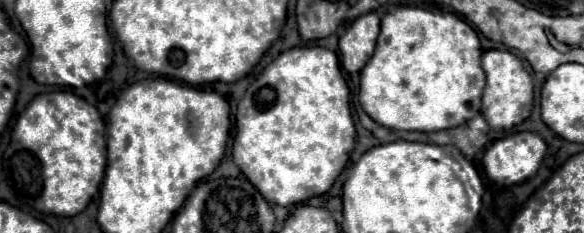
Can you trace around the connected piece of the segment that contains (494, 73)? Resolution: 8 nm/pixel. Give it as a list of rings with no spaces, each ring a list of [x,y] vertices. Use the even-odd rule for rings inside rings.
[[[487,50],[483,52],[481,66],[487,74],[487,86],[483,90],[481,114],[493,130],[509,130],[529,118],[533,110],[533,78],[525,70],[523,62],[509,50]]]

